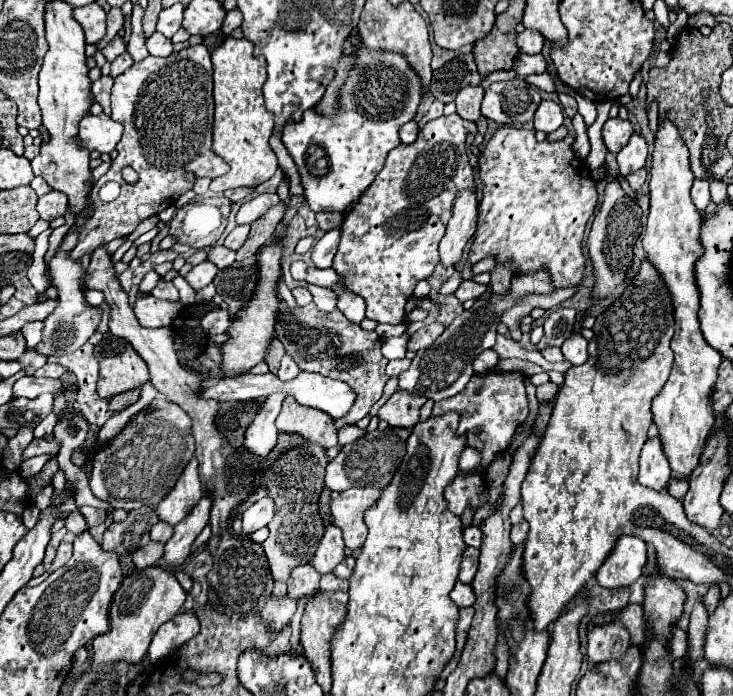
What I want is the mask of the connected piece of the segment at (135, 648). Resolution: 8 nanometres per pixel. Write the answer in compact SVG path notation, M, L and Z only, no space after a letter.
M154 565L126 575L122 585L114 593L110 605L110 631L92 641L94 657L90 659L90 667L110 665L120 659L138 665L144 659L148 645L154 633L158 631L158 627L180 611L184 599L186 599L186 591L182 589L182 585L178 583L178 579L170 569Z

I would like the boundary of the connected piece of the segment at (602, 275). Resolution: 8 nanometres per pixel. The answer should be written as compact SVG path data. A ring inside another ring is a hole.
M618 181L608 183L602 207L596 213L590 235L588 235L590 259L592 259L594 275L596 275L596 287L594 287L596 297L606 297L616 285L624 281L624 275L632 263L632 249L640 233L642 233L642 209L638 207L634 199L630 199L622 191Z

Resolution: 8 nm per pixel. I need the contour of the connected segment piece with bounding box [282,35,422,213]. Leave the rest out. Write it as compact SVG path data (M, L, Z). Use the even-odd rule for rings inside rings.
M350 35L346 39L344 47L350 49L350 45L360 47L356 51L356 69L348 73L344 89L340 89L340 109L332 113L332 117L324 117L316 113L316 107L312 107L308 109L308 113L304 113L300 121L290 121L282 129L282 143L298 167L304 197L314 213L318 211L342 213L352 201L356 201L368 189L368 185L384 167L388 151L400 145L398 137L400 125L414 119L418 105L422 101L420 75L416 75L414 69L408 67L408 63L404 61L404 53L372 53L372 49L368 49L358 35Z

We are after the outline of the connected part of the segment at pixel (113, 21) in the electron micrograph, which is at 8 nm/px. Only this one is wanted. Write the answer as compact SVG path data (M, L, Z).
M112 7L108 11L108 31L106 31L106 37L98 43L98 49L104 49L116 37L116 33L122 29L122 25L124 25L124 13L122 13L122 9L120 7Z

